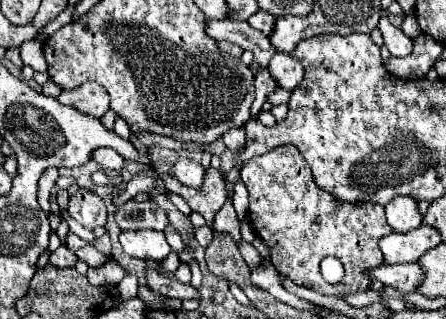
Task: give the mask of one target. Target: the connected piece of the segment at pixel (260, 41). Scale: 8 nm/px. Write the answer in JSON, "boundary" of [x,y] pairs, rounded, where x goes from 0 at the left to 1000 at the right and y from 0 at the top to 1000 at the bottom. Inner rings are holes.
{"boundary":[[[469,63],[464,107],[473,107],[482,125],[509,125],[518,138],[540,144],[545,157],[567,163],[563,210],[570,219],[581,207],[594,213],[617,169],[612,138],[603,138],[603,119],[540,63]]]}

